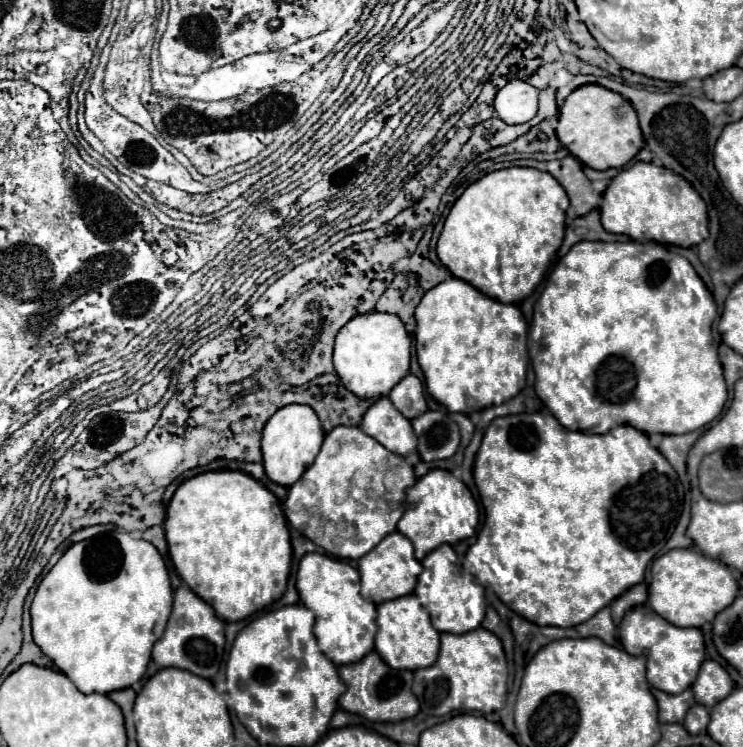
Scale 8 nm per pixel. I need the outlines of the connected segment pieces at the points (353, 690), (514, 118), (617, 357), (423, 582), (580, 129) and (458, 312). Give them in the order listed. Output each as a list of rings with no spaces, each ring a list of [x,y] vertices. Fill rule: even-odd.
[[[372,651],[360,663],[342,665],[338,669],[342,683],[346,683],[346,693],[340,699],[340,707],[348,713],[362,715],[376,723],[394,723],[410,719],[418,713],[418,699],[412,693],[412,671],[394,671]]]
[[[510,81],[498,91],[494,109],[504,123],[526,123],[538,111],[538,89],[528,85],[526,81]]]
[[[582,241],[576,243],[566,257],[558,260],[546,281],[546,289],[540,295],[530,325],[530,345],[528,353],[534,367],[536,395],[546,403],[552,415],[572,431],[586,431],[586,433],[606,433],[614,425],[632,425],[638,431],[650,433],[666,433],[666,435],[680,435],[696,431],[710,421],[714,421],[726,403],[726,383],[722,375],[722,365],[718,357],[717,345],[714,345],[711,327],[718,309],[712,299],[712,293],[706,289],[704,281],[698,277],[694,267],[680,255],[654,255],[654,243],[604,243],[604,241]]]
[[[440,545],[426,559],[422,559],[422,575],[418,577],[418,585],[414,595],[428,609],[432,625],[440,633],[466,633],[480,627],[486,605],[484,605],[484,587],[475,581],[462,577],[461,568],[456,563],[458,556],[450,545]]]
[[[582,85],[566,97],[558,113],[556,135],[570,155],[598,171],[626,165],[644,145],[638,117],[630,101],[602,85]]]
[[[450,277],[450,279],[442,281],[438,287],[432,287],[422,297],[420,305],[416,307],[414,317],[418,321],[418,327],[416,327],[416,333],[414,333],[414,337],[416,337],[416,355],[418,355],[418,363],[420,363],[420,367],[424,371],[424,377],[426,377],[426,389],[448,411],[470,415],[474,411],[480,411],[480,409],[486,409],[486,407],[492,407],[492,405],[500,405],[500,403],[516,397],[522,391],[522,387],[526,383],[526,365],[528,365],[528,353],[526,353],[526,331],[528,331],[528,325],[526,325],[526,319],[524,319],[522,311],[516,305],[506,305],[506,303],[500,303],[496,299],[490,299],[484,293],[480,293],[476,287],[472,287],[470,283],[466,283],[462,279],[456,279],[456,277]]]

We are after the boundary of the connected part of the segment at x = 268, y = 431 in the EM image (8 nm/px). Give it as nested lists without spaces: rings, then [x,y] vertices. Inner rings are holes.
[[[286,405],[278,409],[262,429],[262,457],[264,457],[262,465],[266,475],[282,487],[294,485],[318,455],[322,441],[324,441],[324,429],[312,407]]]

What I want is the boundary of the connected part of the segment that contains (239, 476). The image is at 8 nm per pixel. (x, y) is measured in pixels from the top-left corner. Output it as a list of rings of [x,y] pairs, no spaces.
[[[208,471],[184,481],[168,505],[164,531],[178,575],[200,599],[214,607],[218,619],[242,621],[284,595],[292,561],[286,517],[276,495],[256,479],[250,479],[250,475],[242,471]]]

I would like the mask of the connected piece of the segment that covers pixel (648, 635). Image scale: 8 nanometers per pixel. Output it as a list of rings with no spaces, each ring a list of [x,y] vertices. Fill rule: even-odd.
[[[648,605],[634,607],[624,615],[620,623],[620,641],[630,655],[646,659],[648,683],[666,693],[682,693],[688,689],[706,655],[700,629],[680,629],[656,615]]]

